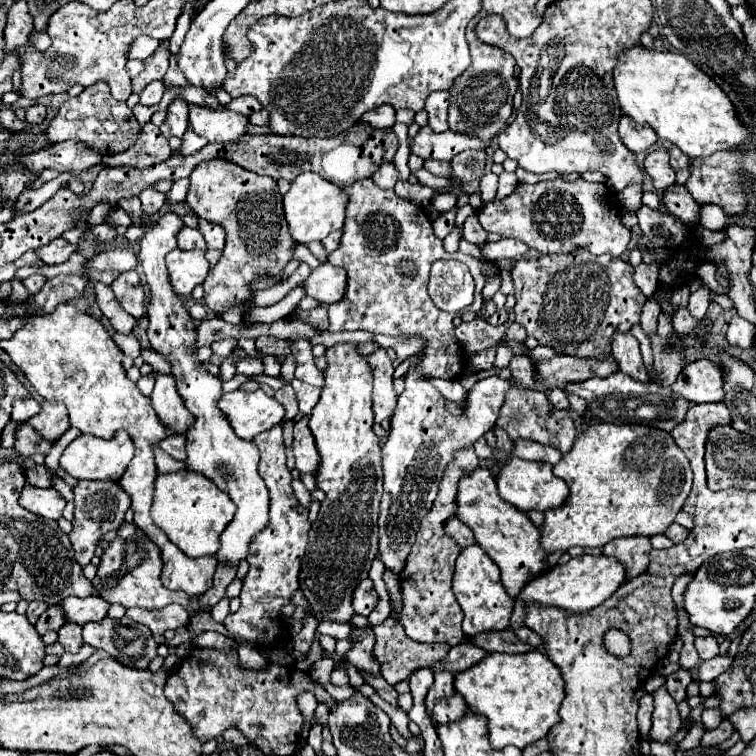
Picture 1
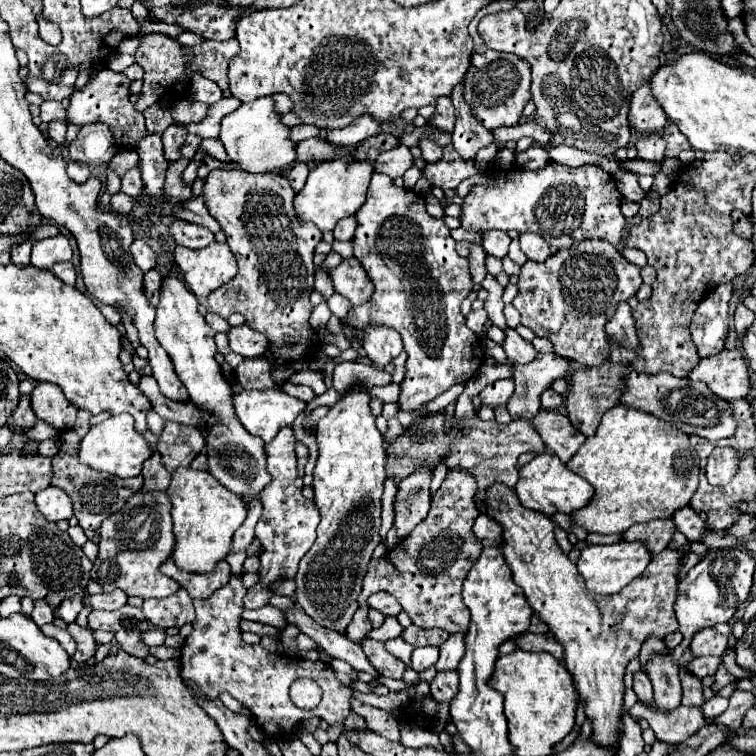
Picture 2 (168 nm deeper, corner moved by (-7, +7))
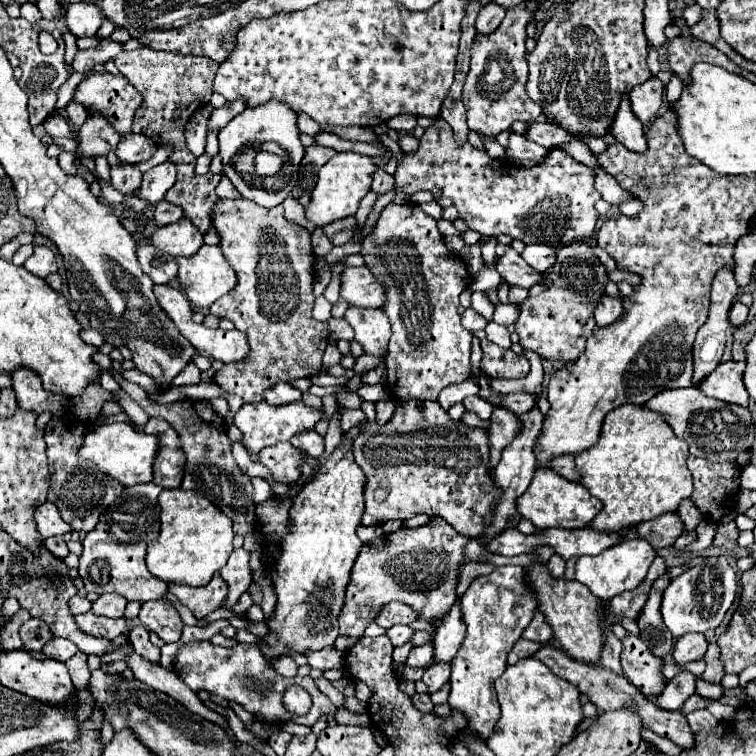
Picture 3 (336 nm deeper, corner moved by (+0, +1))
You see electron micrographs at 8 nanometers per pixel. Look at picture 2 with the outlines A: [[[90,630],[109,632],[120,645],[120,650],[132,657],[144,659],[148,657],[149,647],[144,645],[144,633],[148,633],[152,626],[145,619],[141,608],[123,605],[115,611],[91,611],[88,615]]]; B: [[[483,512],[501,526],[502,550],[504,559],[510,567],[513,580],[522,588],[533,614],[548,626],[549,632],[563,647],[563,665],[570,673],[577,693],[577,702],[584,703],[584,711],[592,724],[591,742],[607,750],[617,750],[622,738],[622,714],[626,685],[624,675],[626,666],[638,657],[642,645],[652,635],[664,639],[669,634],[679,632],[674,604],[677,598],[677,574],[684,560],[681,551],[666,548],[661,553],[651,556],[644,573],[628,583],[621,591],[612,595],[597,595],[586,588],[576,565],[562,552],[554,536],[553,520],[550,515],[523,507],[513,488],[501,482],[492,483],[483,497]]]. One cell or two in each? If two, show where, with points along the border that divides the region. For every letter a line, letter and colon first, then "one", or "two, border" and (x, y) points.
A: one
B: one

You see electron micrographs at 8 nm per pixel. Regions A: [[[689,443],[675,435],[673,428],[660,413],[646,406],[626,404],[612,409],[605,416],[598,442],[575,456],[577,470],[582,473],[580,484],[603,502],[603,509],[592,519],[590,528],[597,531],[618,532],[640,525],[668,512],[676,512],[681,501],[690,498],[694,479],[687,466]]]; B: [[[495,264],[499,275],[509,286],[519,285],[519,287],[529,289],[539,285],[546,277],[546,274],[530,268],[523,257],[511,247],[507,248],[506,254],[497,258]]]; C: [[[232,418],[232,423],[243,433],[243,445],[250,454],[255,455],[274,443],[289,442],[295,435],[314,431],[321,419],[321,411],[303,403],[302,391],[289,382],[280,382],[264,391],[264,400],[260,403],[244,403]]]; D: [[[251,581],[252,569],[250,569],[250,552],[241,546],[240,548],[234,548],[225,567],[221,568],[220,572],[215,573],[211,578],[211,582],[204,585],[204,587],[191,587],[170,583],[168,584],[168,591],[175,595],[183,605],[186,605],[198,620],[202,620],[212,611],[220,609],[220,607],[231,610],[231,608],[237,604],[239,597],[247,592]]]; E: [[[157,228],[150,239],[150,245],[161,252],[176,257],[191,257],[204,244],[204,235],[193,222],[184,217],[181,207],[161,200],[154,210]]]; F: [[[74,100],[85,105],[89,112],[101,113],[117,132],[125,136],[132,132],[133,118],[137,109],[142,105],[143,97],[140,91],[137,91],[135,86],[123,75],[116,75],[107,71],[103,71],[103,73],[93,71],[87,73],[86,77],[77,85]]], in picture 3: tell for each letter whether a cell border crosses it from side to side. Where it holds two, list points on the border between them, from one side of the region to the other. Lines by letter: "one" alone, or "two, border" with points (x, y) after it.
A: one
B: one
C: two, border (264, 400), (273, 405), (301, 400)
D: two, border (220, 572), (220, 577), (227, 585), (227, 593), (221, 603), (222, 606)
E: two, border (183, 217), (174, 222), (158, 226)
F: one

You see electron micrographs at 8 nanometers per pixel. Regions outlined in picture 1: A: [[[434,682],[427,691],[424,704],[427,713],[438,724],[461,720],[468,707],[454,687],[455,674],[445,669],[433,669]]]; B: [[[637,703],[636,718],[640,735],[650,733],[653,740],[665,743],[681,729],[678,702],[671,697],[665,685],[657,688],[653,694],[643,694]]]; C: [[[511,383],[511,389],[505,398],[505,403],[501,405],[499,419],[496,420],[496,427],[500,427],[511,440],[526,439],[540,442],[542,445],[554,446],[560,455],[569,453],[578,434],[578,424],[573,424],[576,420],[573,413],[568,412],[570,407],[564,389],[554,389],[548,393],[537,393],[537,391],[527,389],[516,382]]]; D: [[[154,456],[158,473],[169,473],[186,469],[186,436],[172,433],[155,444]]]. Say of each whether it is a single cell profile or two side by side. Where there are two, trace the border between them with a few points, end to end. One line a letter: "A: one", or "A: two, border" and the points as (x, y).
A: two, border (455, 690), (453, 693), (439, 698), (433, 704), (431, 713)
B: two, border (652, 694), (653, 709), (650, 732)
C: two, border (546, 393), (546, 399), (550, 403), (558, 409), (566, 410)
D: two, border (159, 443), (158, 445), (166, 453), (183, 461)

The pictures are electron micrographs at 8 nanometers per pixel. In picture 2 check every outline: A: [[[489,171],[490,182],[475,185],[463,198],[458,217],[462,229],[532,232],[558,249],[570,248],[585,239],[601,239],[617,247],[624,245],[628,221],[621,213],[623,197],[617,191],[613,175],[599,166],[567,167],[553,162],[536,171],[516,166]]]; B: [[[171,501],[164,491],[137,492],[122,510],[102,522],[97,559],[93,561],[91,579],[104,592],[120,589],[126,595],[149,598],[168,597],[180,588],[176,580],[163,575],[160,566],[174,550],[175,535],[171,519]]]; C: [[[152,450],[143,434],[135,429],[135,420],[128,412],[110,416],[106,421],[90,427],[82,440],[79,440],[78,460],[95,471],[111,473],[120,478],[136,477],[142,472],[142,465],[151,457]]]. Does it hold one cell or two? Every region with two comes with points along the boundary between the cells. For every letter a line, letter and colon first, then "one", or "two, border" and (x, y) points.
A: one
B: one
C: one

